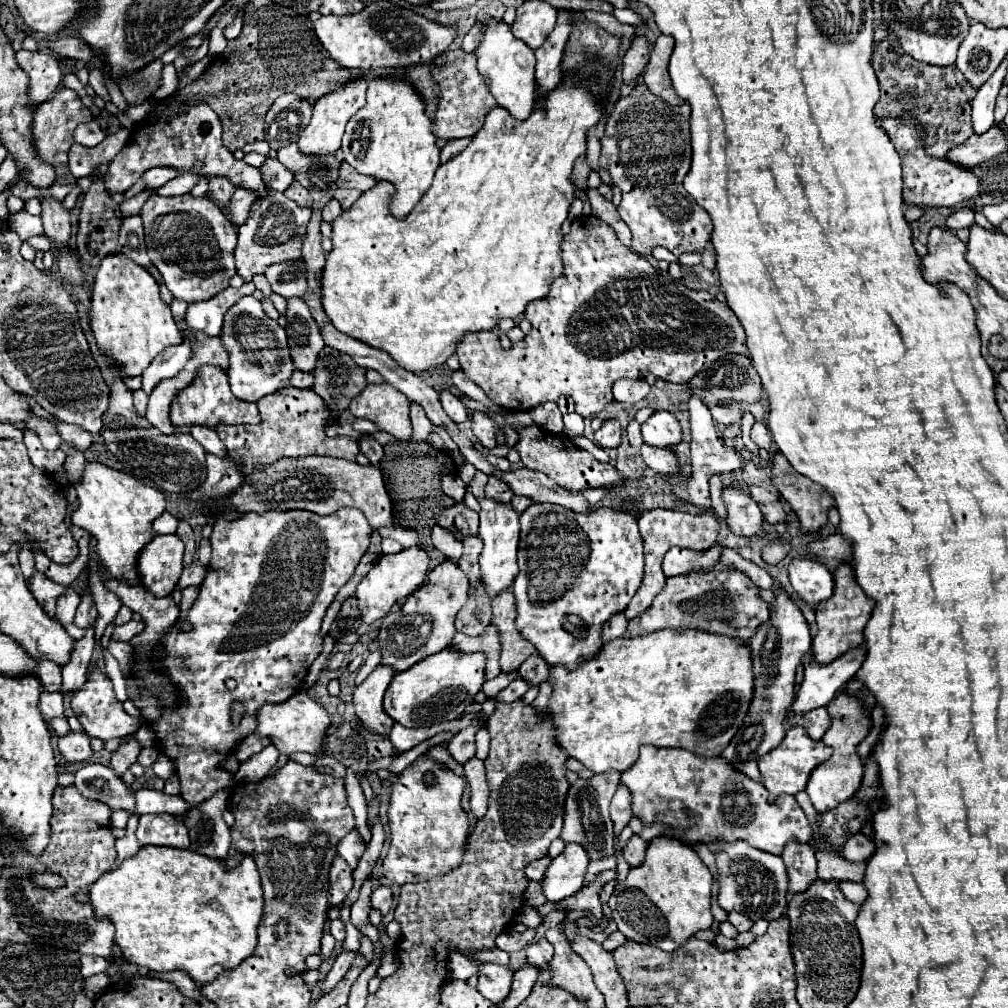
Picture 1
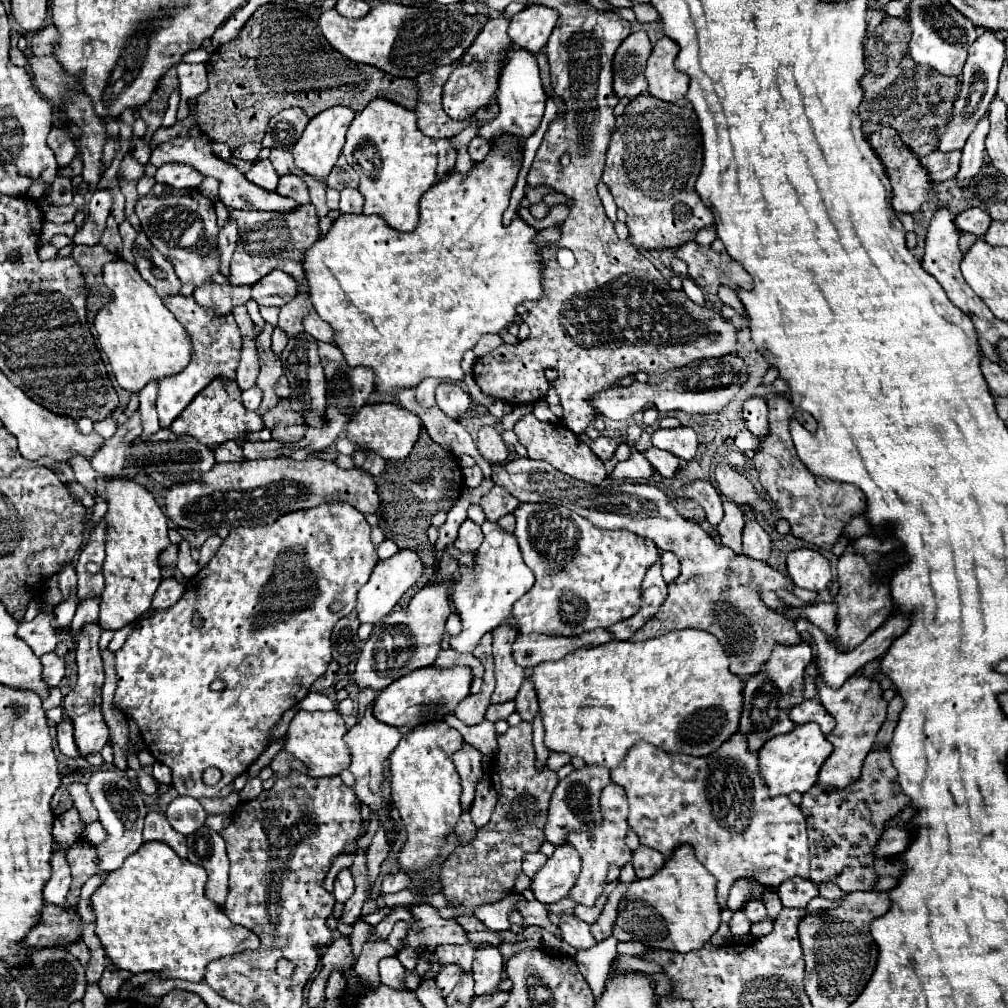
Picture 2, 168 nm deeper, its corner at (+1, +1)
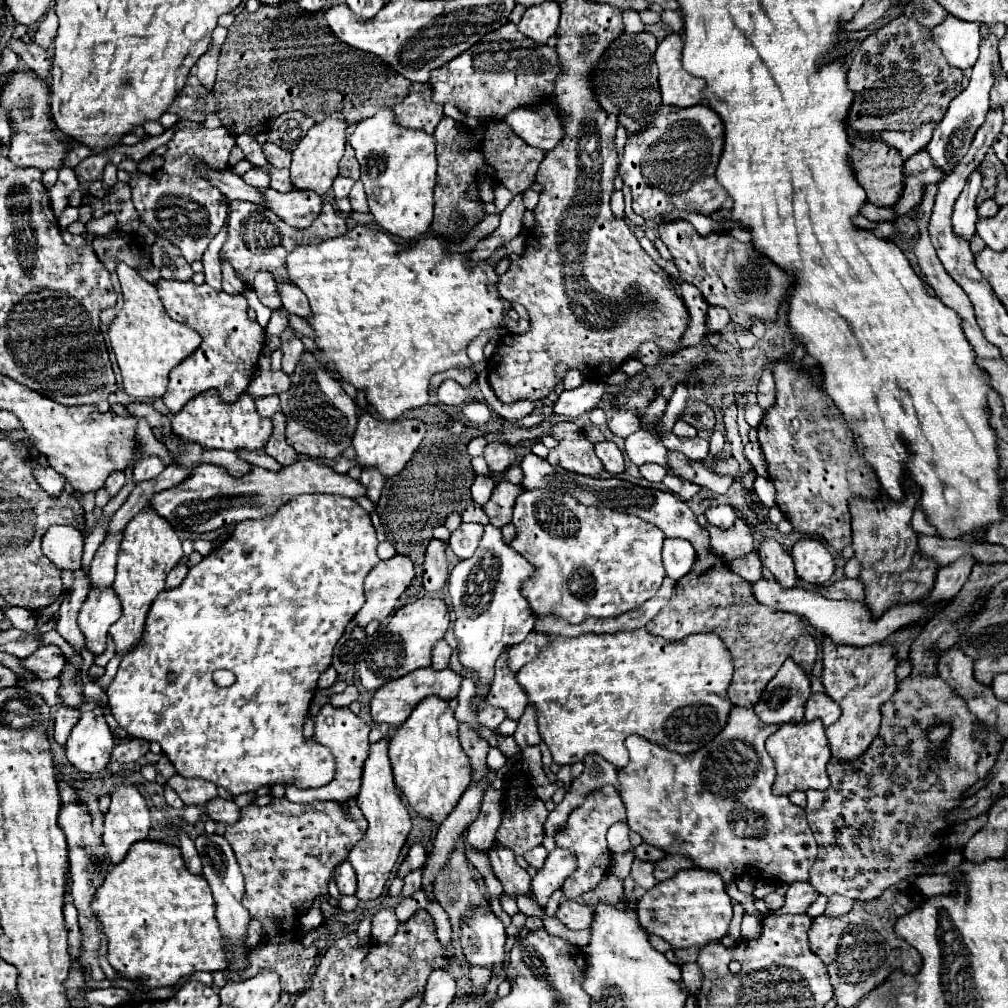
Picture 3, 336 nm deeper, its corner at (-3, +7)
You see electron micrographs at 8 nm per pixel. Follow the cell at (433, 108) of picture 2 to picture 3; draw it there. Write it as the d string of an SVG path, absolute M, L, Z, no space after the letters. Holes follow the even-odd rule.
M418 82L412 84L406 100L402 104L396 104L392 110L396 112L400 126L424 130L426 134L432 134L438 122L444 118L442 104L432 102L432 88Z

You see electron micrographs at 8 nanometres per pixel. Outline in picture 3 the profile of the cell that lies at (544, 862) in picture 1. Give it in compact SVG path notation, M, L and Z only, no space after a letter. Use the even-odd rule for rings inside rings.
M534 846L530 852L526 852L524 860L526 860L532 868L540 870L542 864L544 864L544 860L546 860L546 856L548 856L548 850L546 850L544 846Z

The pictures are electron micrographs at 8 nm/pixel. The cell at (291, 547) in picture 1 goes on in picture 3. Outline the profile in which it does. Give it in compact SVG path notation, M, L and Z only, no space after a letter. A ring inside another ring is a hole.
M302 494L288 504L284 504L274 516L264 520L244 520L236 526L232 536L216 550L212 550L200 564L190 568L188 576L178 588L164 590L156 596L152 602L152 608L148 612L144 632L140 640L122 656L122 662L118 666L118 674L110 684L108 704L114 720L132 736L142 738L148 742L158 742L162 746L162 752L170 758L176 772L184 778L202 778L208 782L214 782L216 786L226 788L230 794L238 796L242 792L256 792L260 786L272 786L276 782L282 784L296 784L302 788L314 788L328 784L334 778L334 756L328 752L328 748L322 748L320 744L312 744L312 740L302 738L302 726L304 716L310 708L310 702L316 694L316 682L318 676L332 664L332 650L342 636L346 624L356 616L356 612L364 604L364 588L362 582L368 576L368 572L380 562L376 554L376 532L370 520L370 514L356 502L344 496L334 494ZM226 668L234 672L236 682L228 688L220 688L214 684L212 674L214 670ZM174 674L174 680L170 682L168 676Z

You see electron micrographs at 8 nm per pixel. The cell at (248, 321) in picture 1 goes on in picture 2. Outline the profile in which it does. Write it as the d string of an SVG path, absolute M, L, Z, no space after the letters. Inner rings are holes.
M254 386L250 390L244 390L242 392L242 400L244 400L244 406L248 410L258 410L258 406L262 402L262 390L258 386Z

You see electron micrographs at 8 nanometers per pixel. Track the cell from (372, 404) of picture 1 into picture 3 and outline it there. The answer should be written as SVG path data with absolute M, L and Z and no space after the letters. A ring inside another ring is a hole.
M362 412L358 416L358 426L352 438L352 446L356 448L356 458L362 468L376 466L384 474L384 478L390 478L406 466L406 462L422 444L424 434L426 434L426 424L418 418L402 418L402 420L386 422L386 420L374 418L370 412Z

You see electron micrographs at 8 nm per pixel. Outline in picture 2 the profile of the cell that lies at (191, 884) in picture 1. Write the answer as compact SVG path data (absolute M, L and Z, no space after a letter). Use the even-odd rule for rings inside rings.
M144 842L126 862L112 872L106 882L92 896L92 908L96 914L96 934L106 950L106 956L120 970L132 974L156 972L160 978L182 978L190 982L202 982L206 966L212 960L234 956L244 950L256 950L260 940L254 932L228 920L206 896L206 870L194 866L188 860L176 856L176 852L164 842Z

